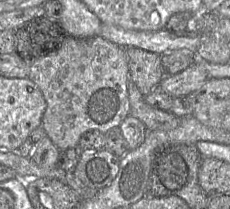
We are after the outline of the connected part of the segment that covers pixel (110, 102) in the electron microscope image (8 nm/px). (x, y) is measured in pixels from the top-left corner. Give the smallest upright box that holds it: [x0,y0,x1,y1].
[28,35,130,151]

